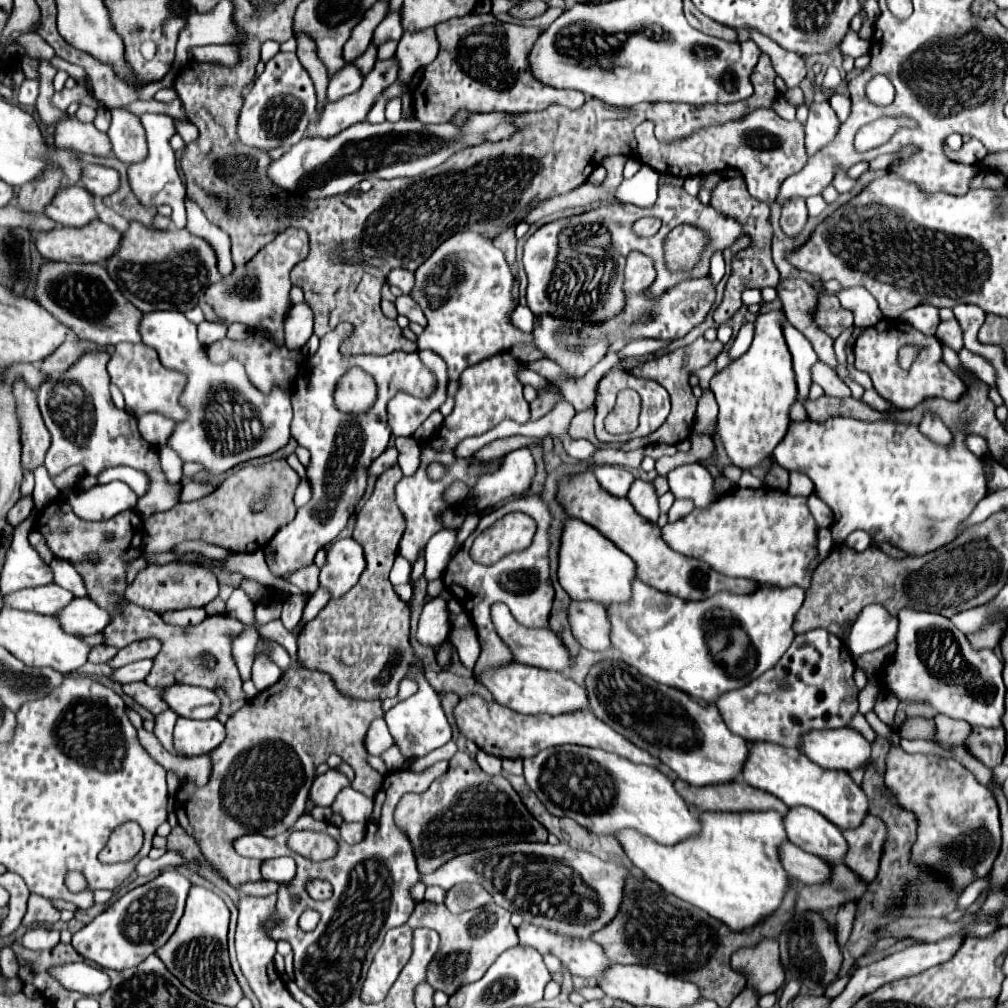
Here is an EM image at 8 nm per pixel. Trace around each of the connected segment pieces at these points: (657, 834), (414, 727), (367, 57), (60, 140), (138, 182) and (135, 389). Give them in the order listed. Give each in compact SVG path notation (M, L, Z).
M557 745L545 749L533 759L523 759L523 767L525 767L523 775L529 789L535 791L535 795L547 807L547 811L551 811L551 815L569 817L593 833L615 835L615 831L621 829L635 829L655 839L657 843L675 845L701 831L701 819L689 811L683 797L675 791L673 783L659 769L647 765L635 765L619 755L579 745Z
M413 669L409 677L419 685L417 693L411 695L409 699L397 703L395 707L391 707L391 709L385 713L385 721L387 721L387 727L389 727L389 731L391 731L391 735L393 735L393 739L395 739L395 745L401 749L401 753L403 753L405 757L409 757L409 759L417 759L417 757L423 757L423 755L427 755L429 751L445 745L445 743L451 739L453 731L451 731L451 727L449 727L449 721L447 721L445 711L443 711L443 707L441 707L439 695L433 693L435 689L433 689L433 685L427 681L425 673L419 673L417 669Z
M369 45L369 47L367 47L367 51L365 51L361 57L357 57L355 61L351 61L351 63L355 63L355 65L361 69L361 75L365 77L365 75L373 69L375 59L377 59L377 49L375 49L373 45Z
M67 115L55 123L55 143L57 147L69 147L77 153L111 153L111 143L107 135L101 133L93 123L81 123L75 115Z
M145 113L139 117L145 133L147 133L147 157L139 163L129 165L129 181L131 181L131 189L133 193L139 197L139 201L143 205L171 205L172 222L177 227L186 227L187 216L185 205L183 205L183 195L185 195L185 187L181 183L179 177L179 169L177 169L177 159L175 159L175 151L169 145L169 139L177 133L177 125L171 117L167 115L157 115L157 113Z
M119 343L113 349L111 361L107 363L107 371L111 375L111 383L117 385L125 397L125 411L129 415L141 417L149 411L159 411L173 421L183 421L187 417L185 409L179 405L179 395L185 387L185 375L173 369L165 369L157 357L157 351L147 345Z

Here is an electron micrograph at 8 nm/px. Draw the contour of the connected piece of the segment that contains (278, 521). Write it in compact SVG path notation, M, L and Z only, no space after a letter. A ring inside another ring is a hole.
M285 459L265 465L245 465L231 473L211 495L191 503L179 503L171 511L155 513L145 519L145 545L143 551L157 555L167 553L183 541L205 541L211 545L227 547L235 553L263 549L273 535L295 517L293 495L299 485L299 475L287 465ZM271 495L263 511L251 511L251 505Z

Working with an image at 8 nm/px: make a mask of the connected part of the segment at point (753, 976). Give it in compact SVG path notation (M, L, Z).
M773 939L761 941L755 949L737 951L731 957L731 967L745 975L747 987L763 997L781 989L785 983L785 973L779 963L779 945Z

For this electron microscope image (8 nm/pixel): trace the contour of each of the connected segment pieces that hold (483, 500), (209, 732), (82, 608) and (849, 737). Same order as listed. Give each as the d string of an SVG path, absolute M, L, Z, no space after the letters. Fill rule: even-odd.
M529 447L507 453L501 461L499 471L485 473L479 477L475 489L469 493L469 497L473 499L473 507L483 511L513 495L525 493L533 475L535 463Z
M179 717L175 723L175 749L183 755L205 755L213 751L225 739L225 727L217 719L185 719Z
M81 597L69 603L57 613L57 619L67 633L75 635L93 635L103 631L111 623L109 611L101 609L89 597Z
M853 727L813 731L803 739L801 751L825 769L847 773L871 763L871 743Z

